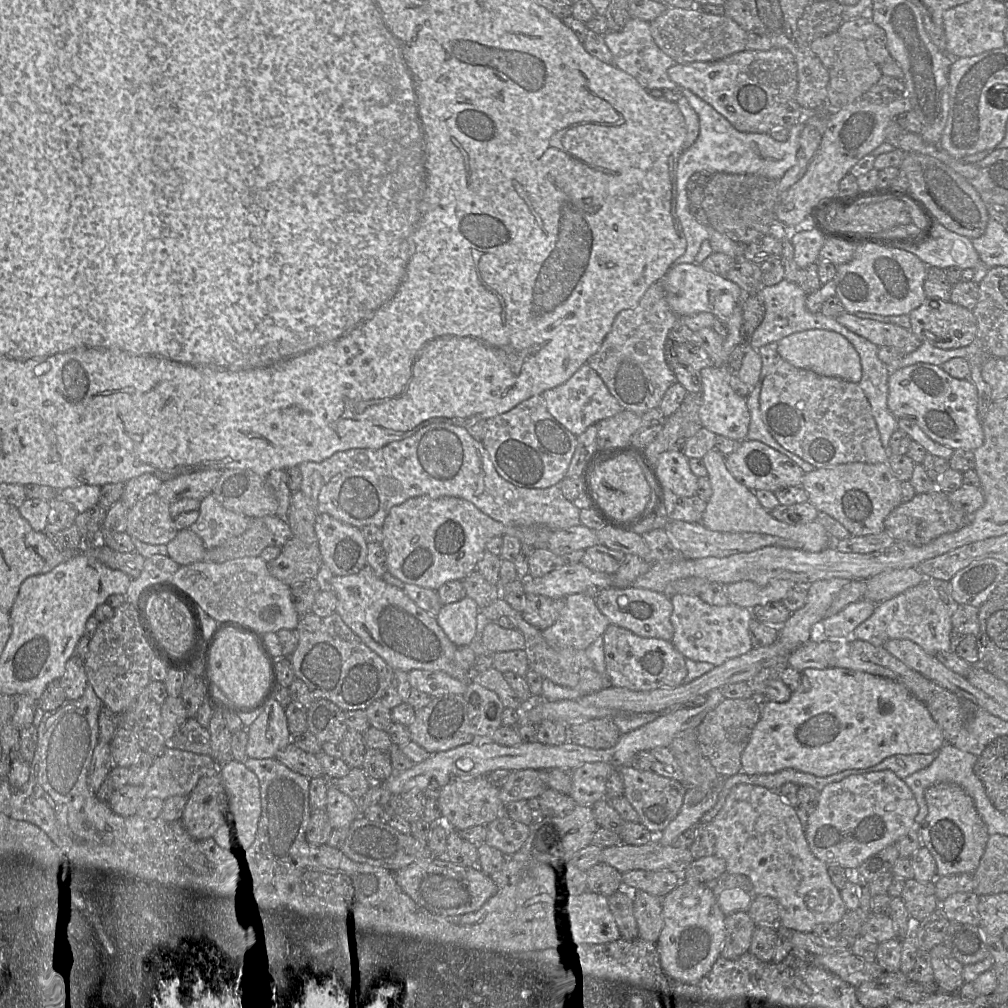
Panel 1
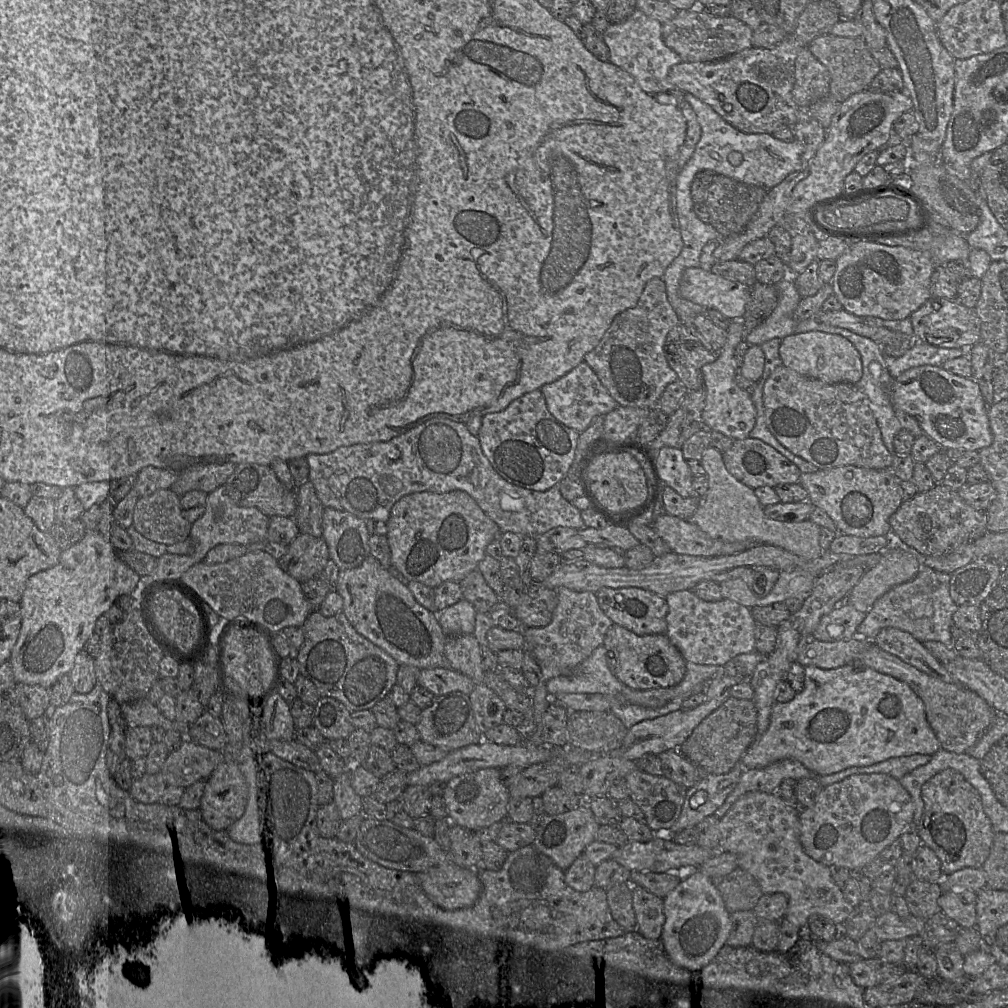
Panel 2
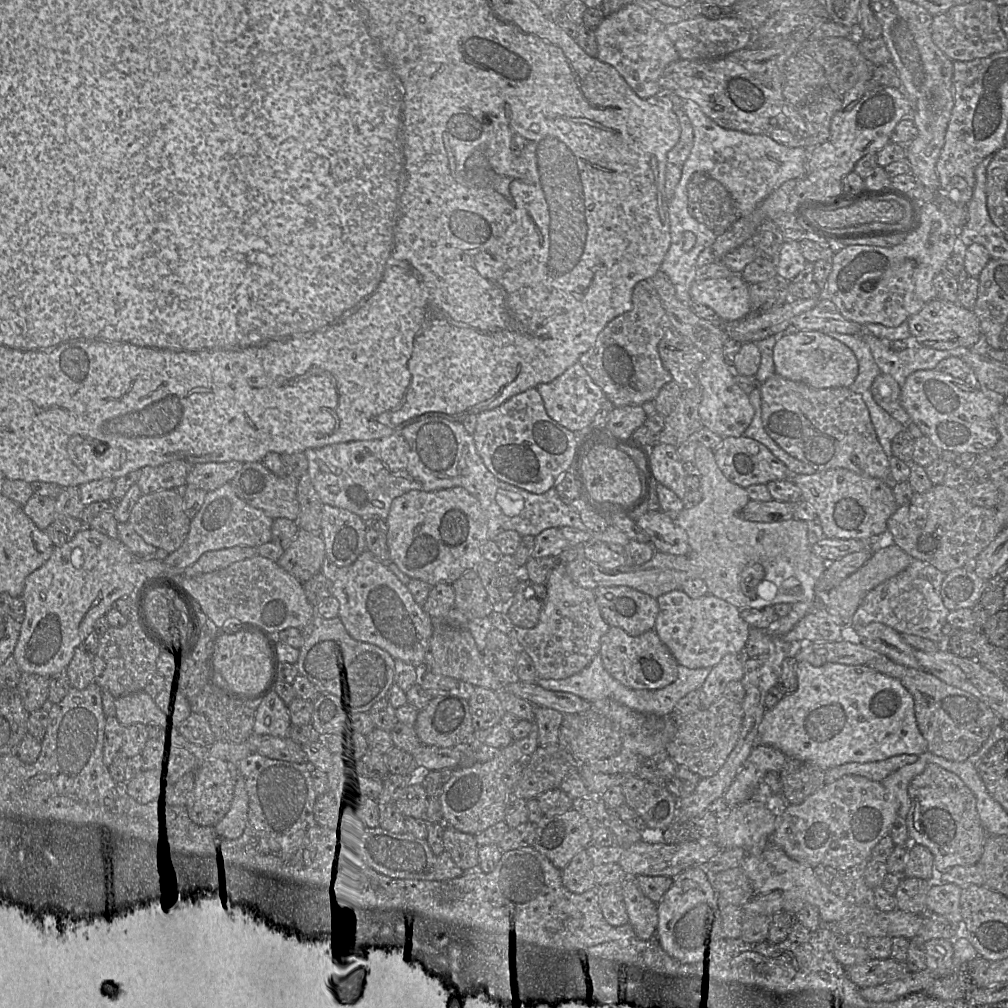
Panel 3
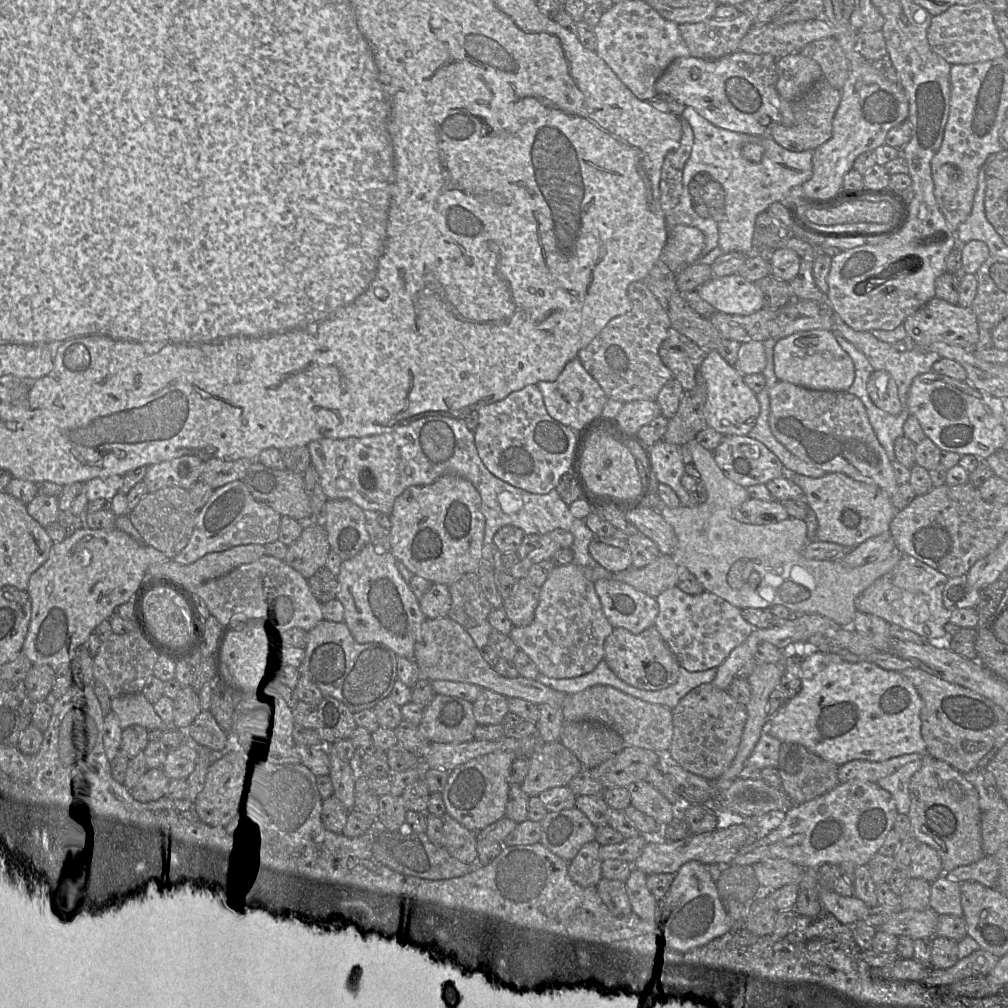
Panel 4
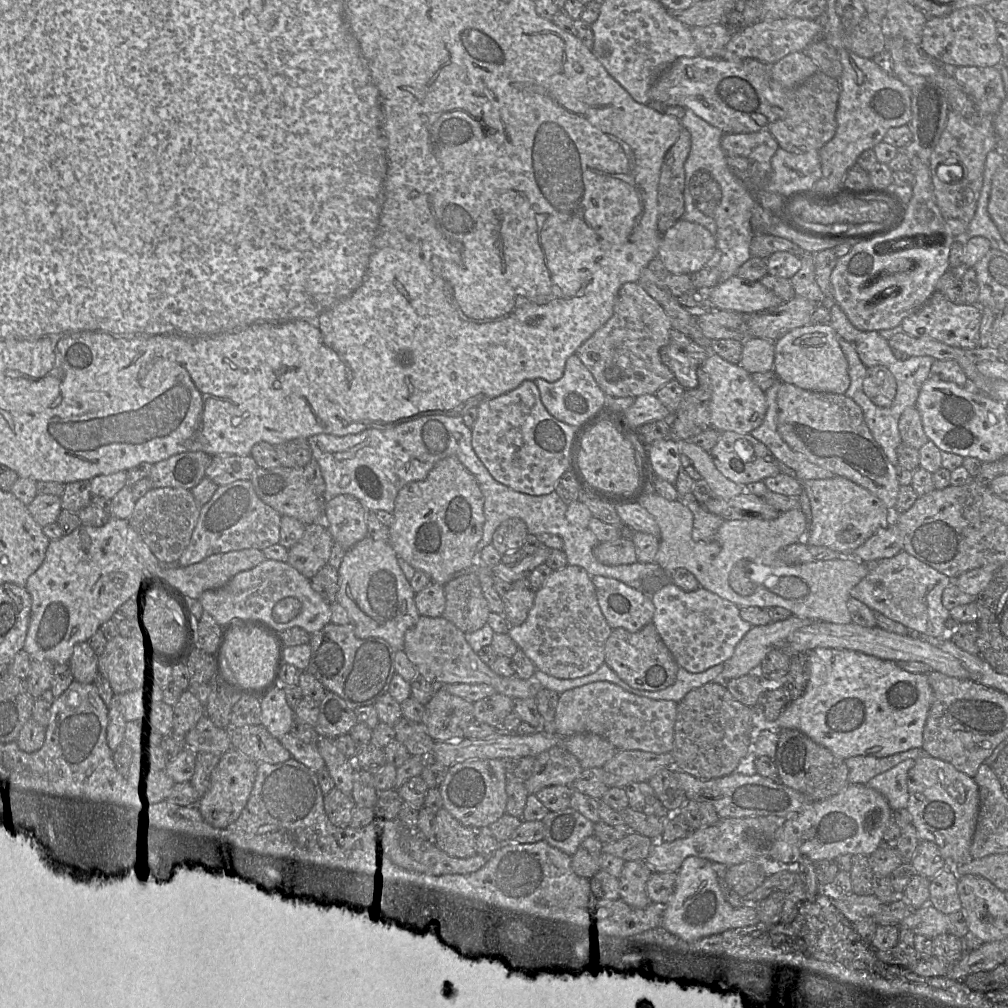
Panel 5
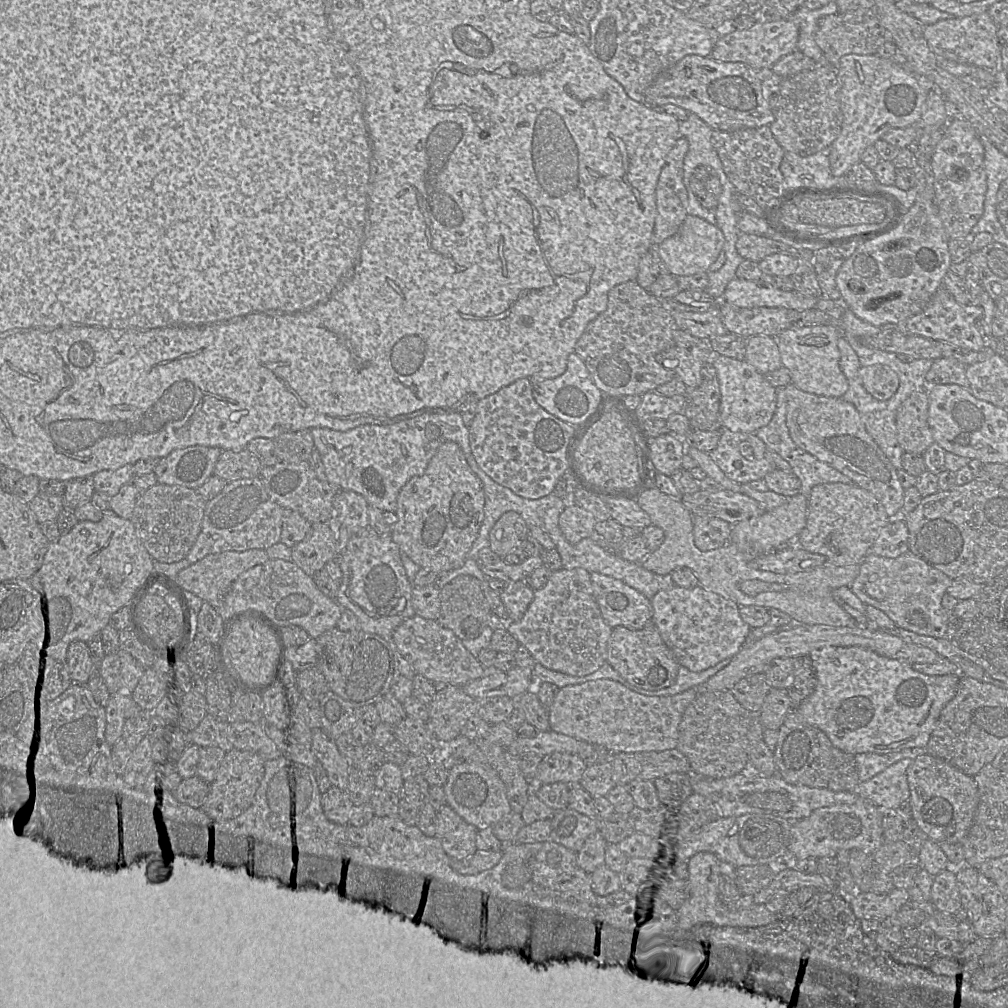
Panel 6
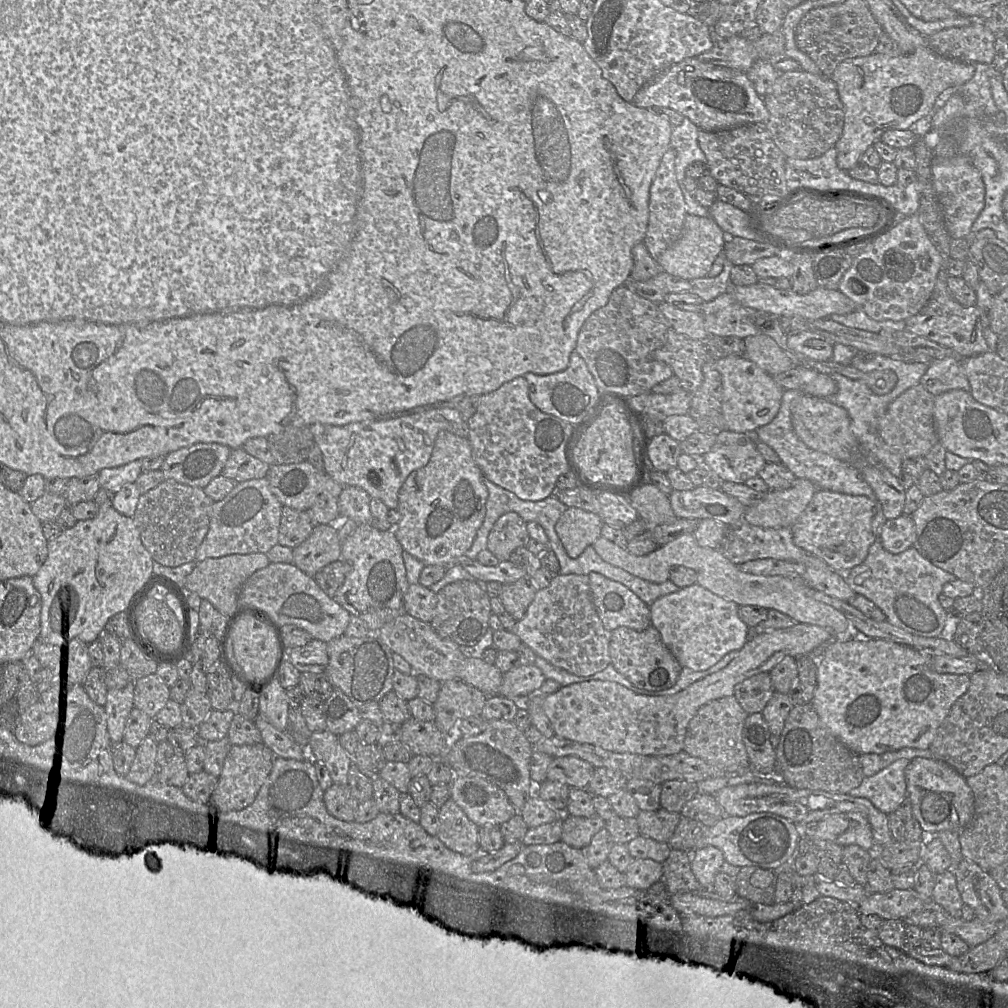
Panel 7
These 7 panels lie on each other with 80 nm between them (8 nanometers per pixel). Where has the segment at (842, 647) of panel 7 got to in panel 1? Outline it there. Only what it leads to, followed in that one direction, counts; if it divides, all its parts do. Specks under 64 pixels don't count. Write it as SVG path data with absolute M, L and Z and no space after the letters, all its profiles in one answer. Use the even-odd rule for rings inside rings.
M845 668L801 672L801 681L788 701L764 701L760 718L741 754L741 771L748 775L772 774L791 768L818 777L847 769L868 768L896 754L928 754L947 743L926 705L903 684L866 672Z

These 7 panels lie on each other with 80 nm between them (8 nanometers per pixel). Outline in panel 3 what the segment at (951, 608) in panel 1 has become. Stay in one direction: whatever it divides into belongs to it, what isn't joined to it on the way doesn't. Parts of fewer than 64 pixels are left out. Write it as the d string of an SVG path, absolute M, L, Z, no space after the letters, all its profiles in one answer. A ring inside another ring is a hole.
M912 559L905 570L882 582L865 595L852 618L852 628L878 622L900 634L917 635L948 650L949 637L942 632L950 613L941 598L945 576L945 573L931 564Z

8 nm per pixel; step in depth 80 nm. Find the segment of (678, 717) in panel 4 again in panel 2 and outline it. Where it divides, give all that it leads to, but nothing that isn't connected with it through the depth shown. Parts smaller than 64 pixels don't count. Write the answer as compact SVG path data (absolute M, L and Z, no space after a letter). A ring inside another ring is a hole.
M730 696L695 727L678 751L708 774L724 774L740 762L753 743L756 727L757 711L753 701Z

